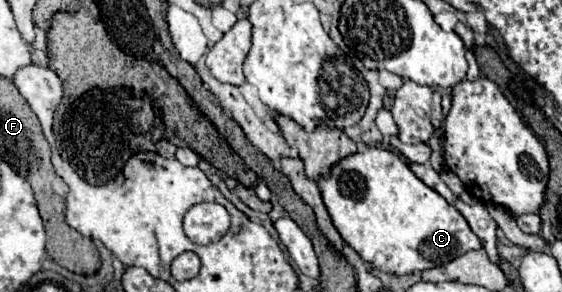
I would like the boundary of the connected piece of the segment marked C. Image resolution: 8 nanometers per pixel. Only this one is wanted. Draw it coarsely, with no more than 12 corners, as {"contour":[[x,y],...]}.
{"contour":[[367,146],[319,182],[343,240],[411,274],[479,250],[461,212]]}

